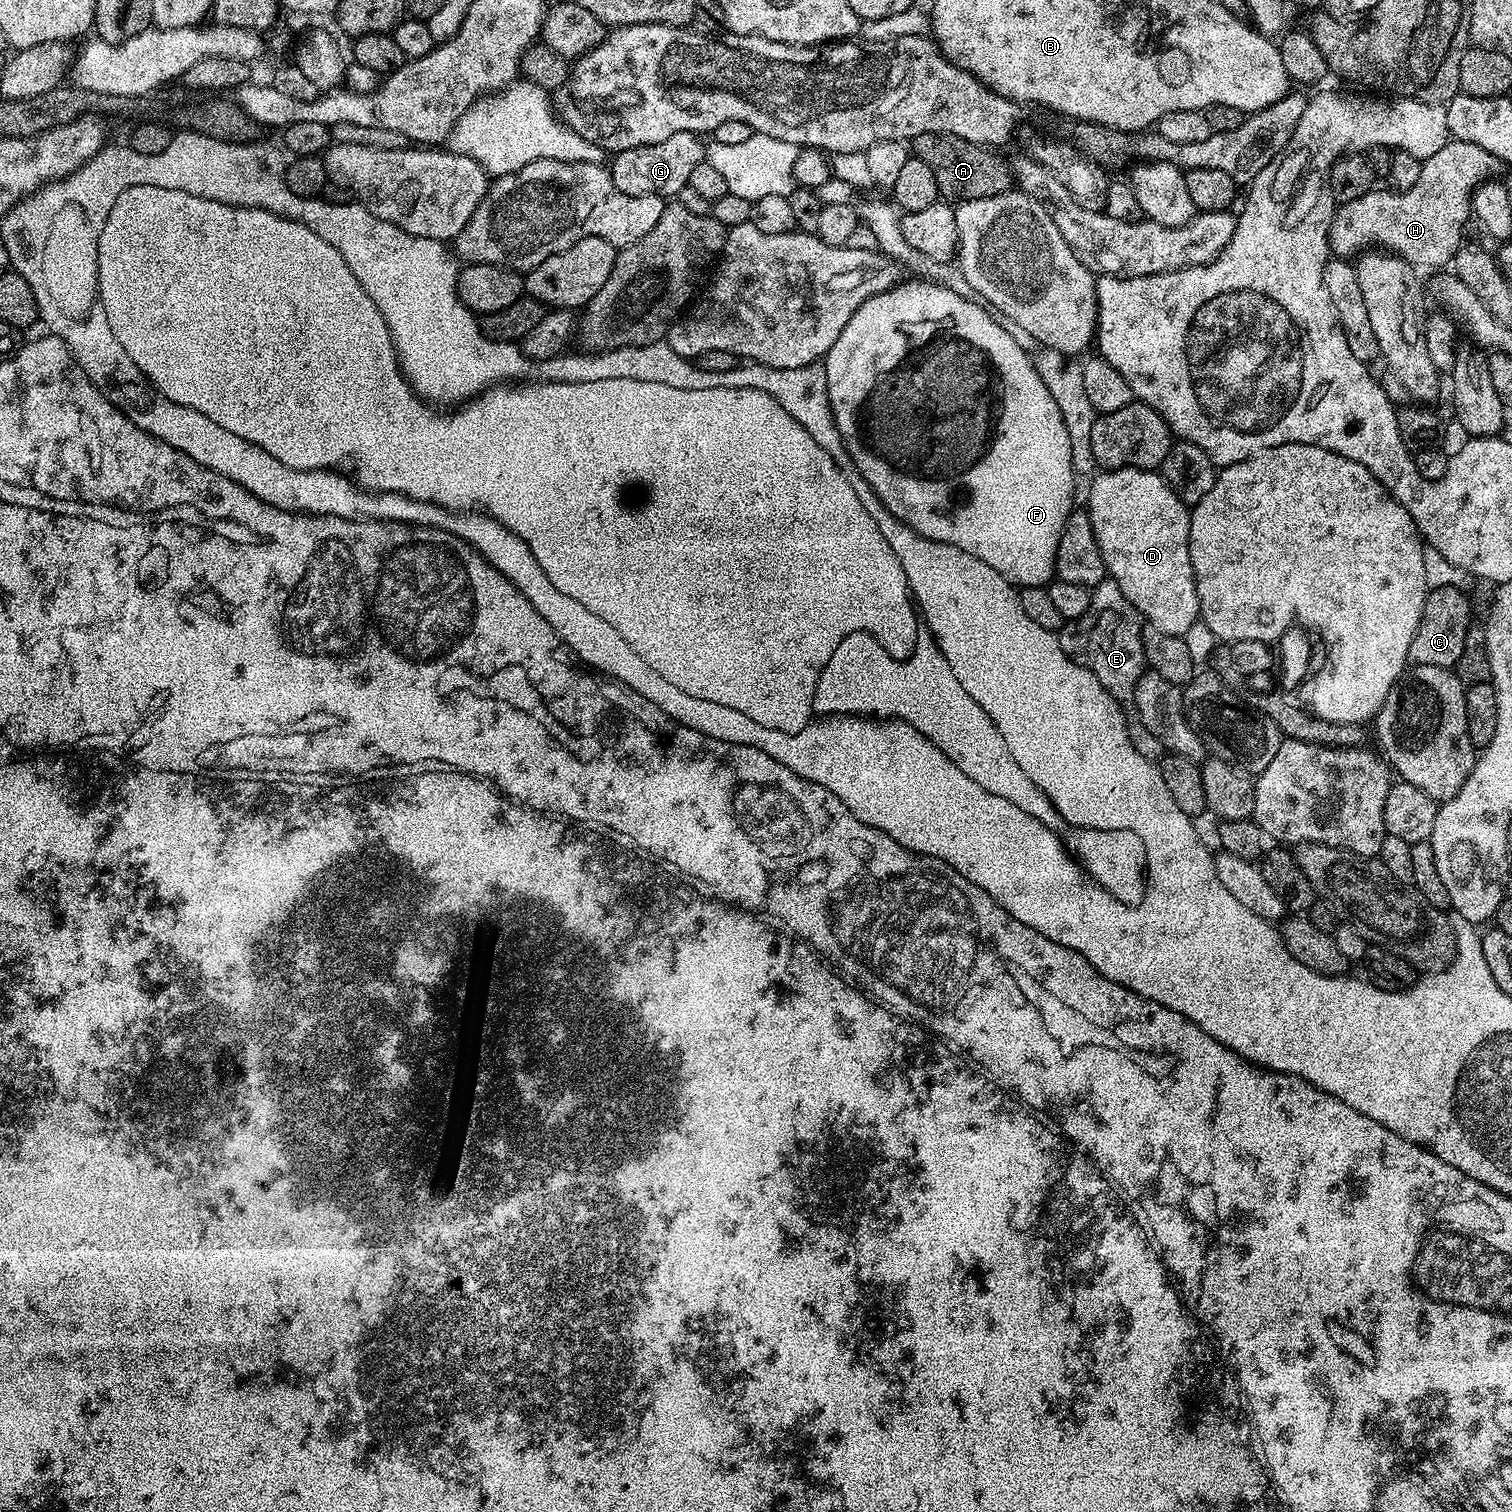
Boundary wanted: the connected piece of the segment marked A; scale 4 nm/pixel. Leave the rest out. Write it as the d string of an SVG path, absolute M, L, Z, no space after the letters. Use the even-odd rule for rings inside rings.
M918 134L910 142L911 151L934 173L934 182L938 182L938 190L941 197L948 202L959 202L962 200L977 200L978 198L994 198L994 194L1011 192L1014 188L1014 177L1012 175L1011 163L999 160L991 147L974 142L966 142L966 138L957 136L943 136L942 134Z

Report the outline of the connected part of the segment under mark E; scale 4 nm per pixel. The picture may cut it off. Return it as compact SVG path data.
M1111 578L1104 579L1097 588L1091 589L1091 593L1090 610L1086 610L1082 618L1069 620L1059 629L1060 645L1071 660L1078 662L1078 666L1094 674L1097 684L1106 686L1125 716L1135 717L1134 690L1146 671L1142 646L1145 621L1130 598L1126 598L1126 594L1118 590Z

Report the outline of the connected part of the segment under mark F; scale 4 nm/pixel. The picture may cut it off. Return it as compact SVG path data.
M910 280L909 284L901 282L895 288L862 302L862 306L854 310L854 318L846 322L842 334L838 334L834 346L830 346L827 356L823 357L828 405L844 449L848 451L853 469L857 473L860 471L859 479L867 487L868 484L872 487L871 495L880 500L896 520L910 526L910 530L922 538L946 542L950 546L958 546L958 550L966 550L966 554L974 554L974 558L982 558L986 566L994 566L994 570L998 570L998 574L1006 577L1013 586L1045 587L1056 575L1058 538L1062 538L1062 526L1066 526L1066 518L1074 510L1072 491L1078 483L1070 462L1070 434L1066 434L1066 422L1062 422L1062 414L1054 398L1050 398L1050 390L1046 390L1042 378L1038 378L1030 352L1028 356L1027 350L1003 328L1005 325L983 303L975 304L954 294L954 290L944 289L929 280Z

